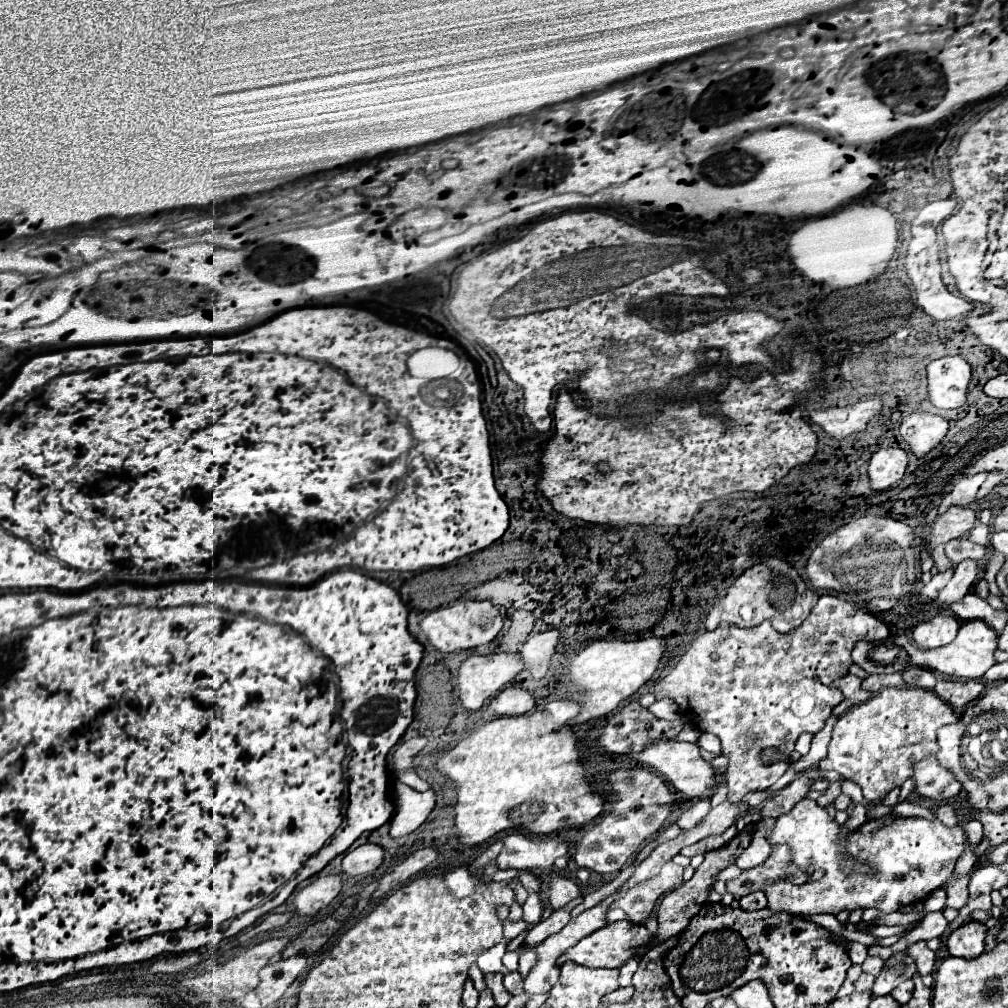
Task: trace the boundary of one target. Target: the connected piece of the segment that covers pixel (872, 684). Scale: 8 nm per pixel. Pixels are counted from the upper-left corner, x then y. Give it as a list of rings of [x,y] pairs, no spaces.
[[[891,672],[891,674],[871,674],[863,680],[863,688],[865,690],[871,690],[871,692],[879,692],[883,688],[889,688],[889,686],[907,686],[901,678],[899,672]]]

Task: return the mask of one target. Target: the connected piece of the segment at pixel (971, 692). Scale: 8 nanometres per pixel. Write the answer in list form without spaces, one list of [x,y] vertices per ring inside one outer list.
[[[939,680],[935,694],[953,708],[961,708],[979,698],[983,694],[983,688],[985,686],[979,680]]]

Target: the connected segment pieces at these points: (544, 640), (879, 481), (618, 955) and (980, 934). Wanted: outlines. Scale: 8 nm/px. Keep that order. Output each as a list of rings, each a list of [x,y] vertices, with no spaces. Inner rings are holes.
[[[549,630],[543,634],[533,634],[527,638],[525,644],[521,644],[519,648],[519,656],[523,656],[523,664],[525,670],[535,678],[543,678],[547,668],[549,668],[549,658],[555,650],[555,644],[559,640],[559,632],[557,630]]]
[[[899,446],[879,448],[869,460],[871,486],[875,490],[885,490],[885,488],[897,484],[905,474],[907,462],[909,462],[909,456]]]
[[[619,920],[619,922],[611,922],[599,930],[595,930],[593,934],[585,936],[579,944],[575,944],[573,948],[569,948],[561,958],[559,964],[571,960],[575,964],[581,966],[591,966],[591,968],[619,968],[625,960],[633,958],[637,948],[643,944],[651,942],[651,934],[641,926],[641,924],[633,924],[627,920]]]
[[[971,920],[959,928],[955,928],[949,938],[947,938],[947,950],[951,956],[965,956],[965,958],[975,958],[979,956],[983,948],[983,938],[985,938],[985,924]]]

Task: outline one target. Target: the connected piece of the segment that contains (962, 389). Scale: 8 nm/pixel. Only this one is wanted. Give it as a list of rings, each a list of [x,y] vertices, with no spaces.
[[[943,356],[927,364],[929,398],[937,408],[959,408],[965,402],[971,368],[963,356]]]

